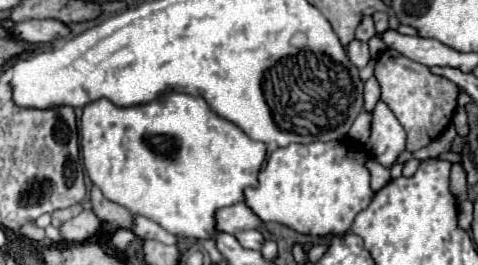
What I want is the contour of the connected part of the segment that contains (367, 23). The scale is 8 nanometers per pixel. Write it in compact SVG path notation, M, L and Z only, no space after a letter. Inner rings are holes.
M372 16L365 17L358 25L355 38L360 41L368 42L371 37L376 34L374 21Z

